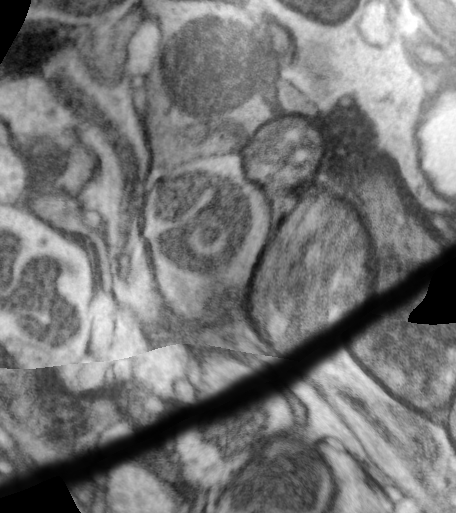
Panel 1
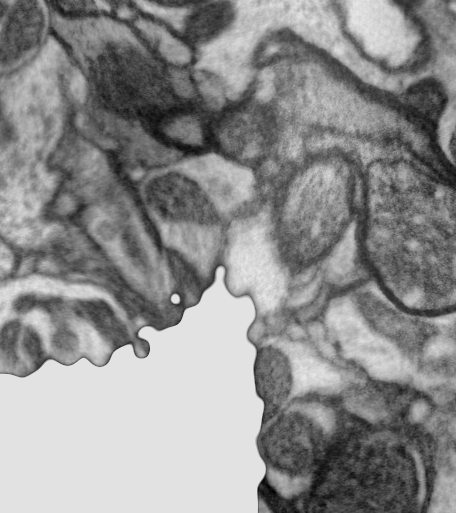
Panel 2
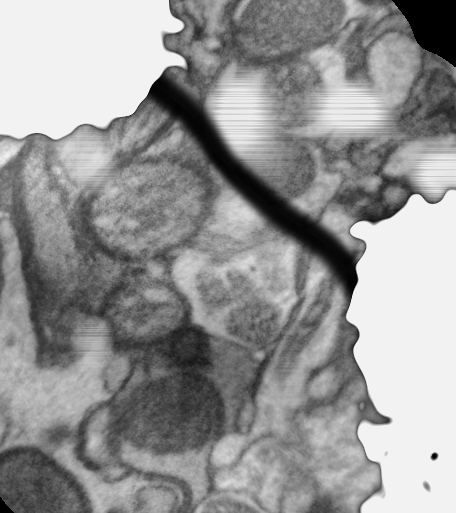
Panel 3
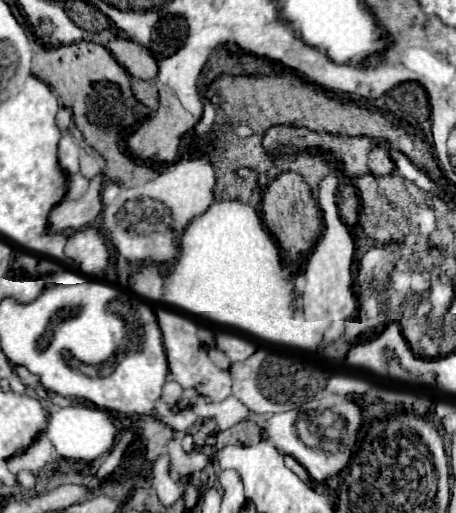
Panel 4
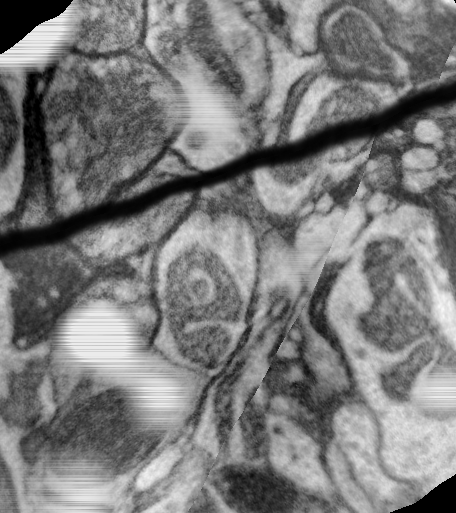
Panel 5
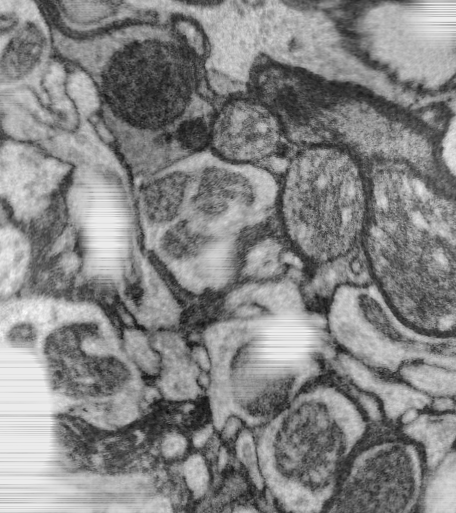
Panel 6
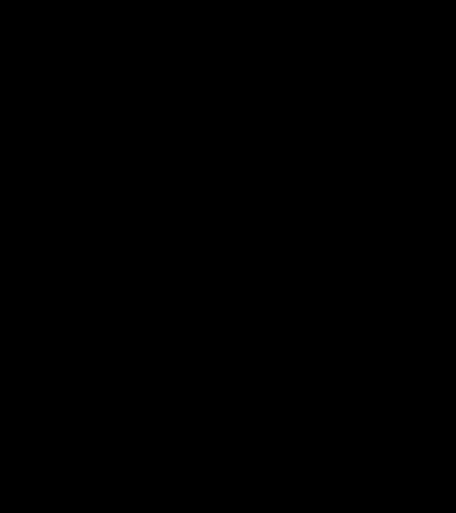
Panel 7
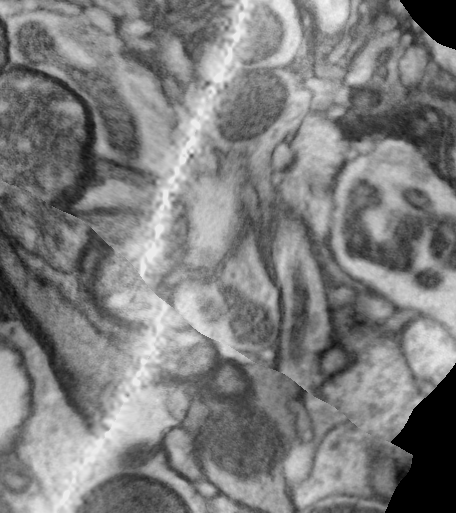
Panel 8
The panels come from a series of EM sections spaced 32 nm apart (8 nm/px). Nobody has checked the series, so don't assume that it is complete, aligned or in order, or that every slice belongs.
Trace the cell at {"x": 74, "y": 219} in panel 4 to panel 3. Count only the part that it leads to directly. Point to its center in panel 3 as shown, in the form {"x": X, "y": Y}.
{"x": 323, "y": 383}

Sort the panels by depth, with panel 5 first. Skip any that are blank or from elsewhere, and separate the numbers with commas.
5, 1, 6, 3, 8, 2, 4

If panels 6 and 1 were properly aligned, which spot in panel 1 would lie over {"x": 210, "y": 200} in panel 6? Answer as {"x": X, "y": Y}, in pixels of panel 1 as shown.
{"x": 211, "y": 220}

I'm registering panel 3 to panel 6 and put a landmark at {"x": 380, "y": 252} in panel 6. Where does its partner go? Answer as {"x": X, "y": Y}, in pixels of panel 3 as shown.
{"x": 144, "y": 128}

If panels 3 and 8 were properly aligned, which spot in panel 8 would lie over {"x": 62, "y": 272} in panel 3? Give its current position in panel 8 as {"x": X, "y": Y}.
{"x": 90, "y": 358}

